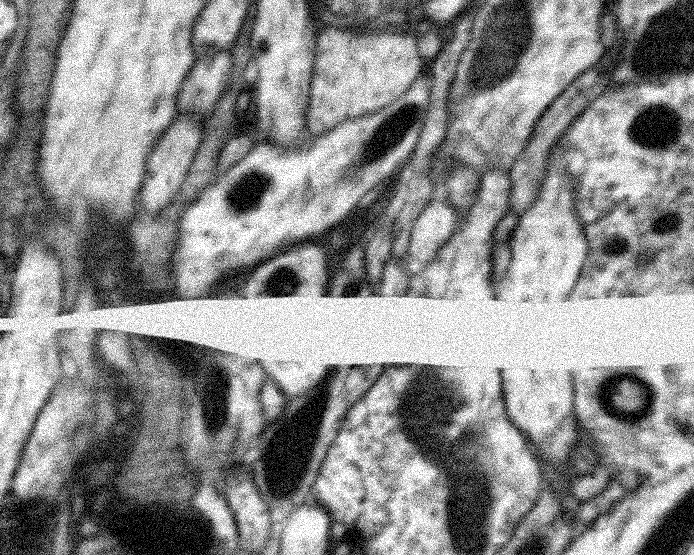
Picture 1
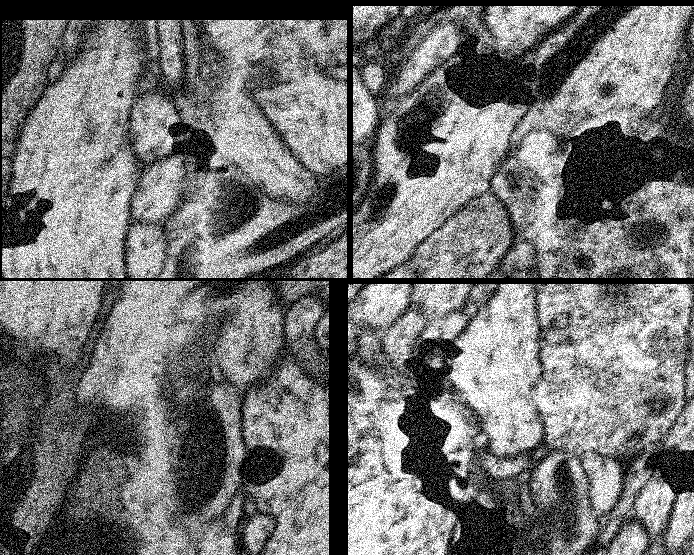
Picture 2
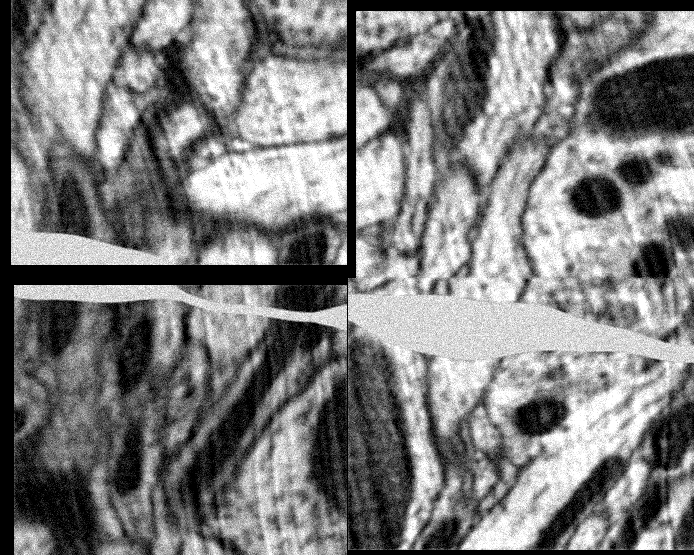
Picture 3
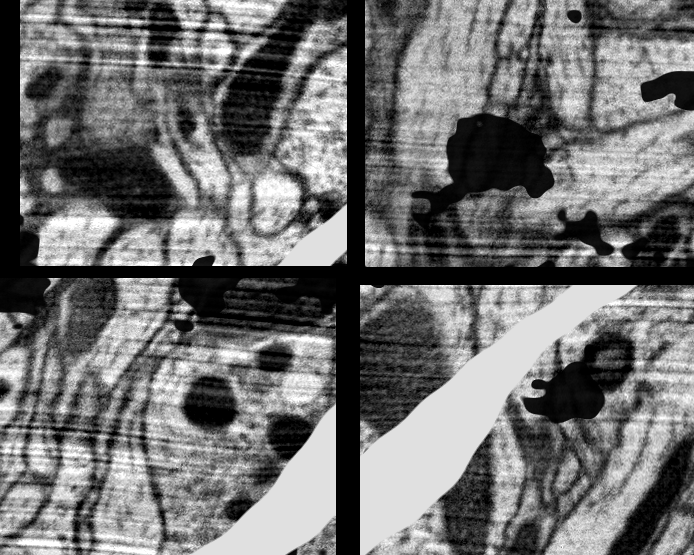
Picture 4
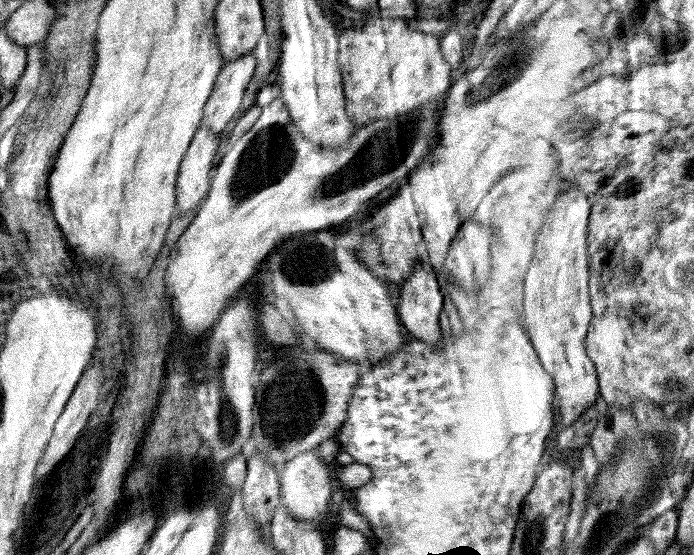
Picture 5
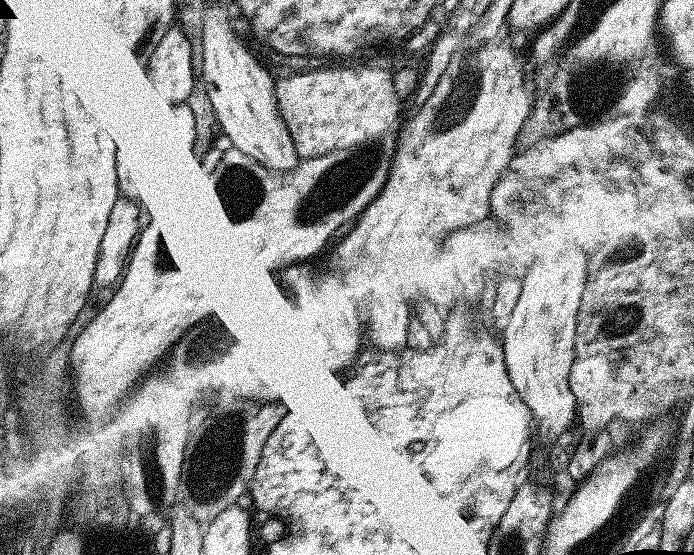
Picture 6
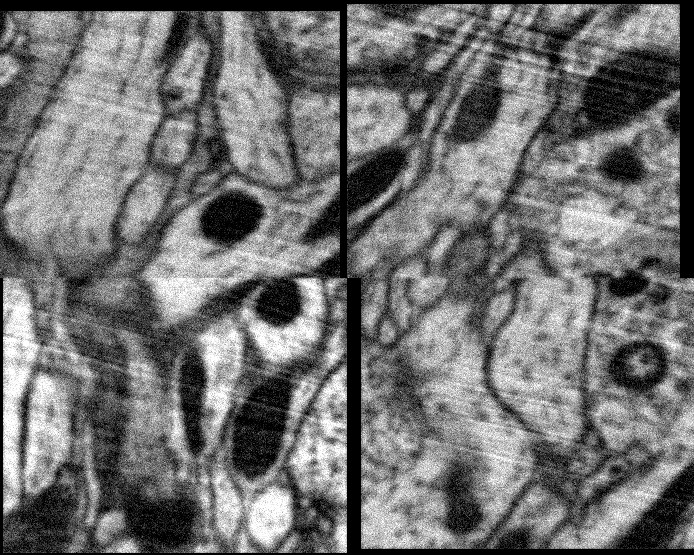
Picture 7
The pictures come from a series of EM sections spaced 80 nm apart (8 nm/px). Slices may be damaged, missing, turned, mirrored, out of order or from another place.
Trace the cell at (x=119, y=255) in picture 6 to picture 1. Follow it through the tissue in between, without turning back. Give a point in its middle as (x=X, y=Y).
(x=172, y=161)

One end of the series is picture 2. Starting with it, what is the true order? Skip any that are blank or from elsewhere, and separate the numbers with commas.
2, 5, 6, 7, 1, 4, 3

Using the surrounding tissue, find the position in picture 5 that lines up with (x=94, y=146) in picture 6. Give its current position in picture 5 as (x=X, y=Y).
(x=198, y=55)

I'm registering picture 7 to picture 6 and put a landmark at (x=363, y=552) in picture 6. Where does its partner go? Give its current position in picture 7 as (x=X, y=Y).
(x=401, y=536)

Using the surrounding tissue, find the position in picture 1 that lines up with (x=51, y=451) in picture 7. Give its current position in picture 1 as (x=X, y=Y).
(x=42, y=482)

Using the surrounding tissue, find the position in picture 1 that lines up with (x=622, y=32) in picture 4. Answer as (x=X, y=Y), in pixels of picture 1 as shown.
(x=340, y=21)

